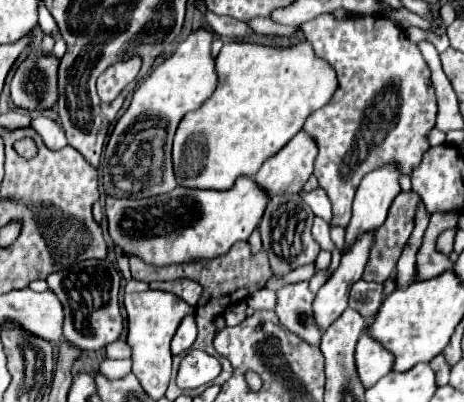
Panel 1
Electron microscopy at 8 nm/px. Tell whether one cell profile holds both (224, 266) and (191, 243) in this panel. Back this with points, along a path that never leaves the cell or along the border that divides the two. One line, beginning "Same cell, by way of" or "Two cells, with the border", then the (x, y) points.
Two cells, with the border (130, 258), (135, 256), (142, 259), (147, 265), (155, 267), (182, 265), (198, 260), (219, 258), (226, 255), (235, 243), (248, 240)

